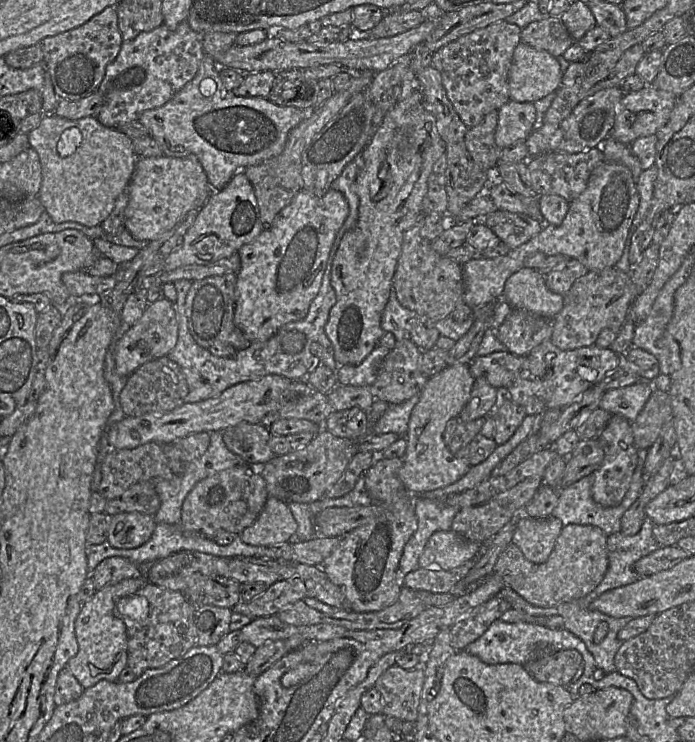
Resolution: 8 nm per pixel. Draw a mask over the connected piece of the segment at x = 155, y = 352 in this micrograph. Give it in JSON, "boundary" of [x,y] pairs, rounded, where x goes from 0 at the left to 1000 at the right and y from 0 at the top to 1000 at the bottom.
{"boundary":[[[230,400],[214,408],[203,429],[178,449],[164,469],[165,501],[184,508],[212,488],[240,480],[252,468],[256,457],[256,435],[252,408]]]}

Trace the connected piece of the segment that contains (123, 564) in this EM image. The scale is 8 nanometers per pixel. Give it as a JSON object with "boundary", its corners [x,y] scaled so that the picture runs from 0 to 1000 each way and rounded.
{"boundary":[[[158,751],[148,755],[129,776],[138,796],[142,796],[178,780],[196,778],[199,774],[199,761],[177,751]]]}

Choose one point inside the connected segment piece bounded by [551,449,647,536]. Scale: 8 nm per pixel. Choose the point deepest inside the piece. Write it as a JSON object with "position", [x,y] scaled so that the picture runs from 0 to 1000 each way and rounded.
{"position":[827,681]}

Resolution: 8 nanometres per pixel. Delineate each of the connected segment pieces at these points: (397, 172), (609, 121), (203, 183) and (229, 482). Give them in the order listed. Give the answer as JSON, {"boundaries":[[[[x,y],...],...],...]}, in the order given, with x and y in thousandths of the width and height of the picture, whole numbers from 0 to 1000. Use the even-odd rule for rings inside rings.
{"boundaries":[[[[600,120],[557,151],[527,198],[509,214],[515,224],[509,248],[517,265],[515,295],[509,307],[494,317],[478,352],[476,384],[483,408],[468,438],[486,493],[518,491],[557,447],[548,441],[548,430],[564,391],[581,315],[607,291],[616,241],[626,218],[640,205],[627,160],[613,147],[609,127]]],[[[881,117],[863,121],[836,135],[822,154],[806,167],[810,177],[810,189],[801,204],[827,208],[865,197],[883,168],[896,129],[898,125],[892,117]]],[[[279,208],[268,212],[199,212],[188,244],[183,252],[186,271],[180,280],[180,307],[197,323],[216,326],[232,319],[256,302],[276,282],[289,282],[308,259],[295,230]]],[[[353,624],[319,633],[285,650],[271,664],[262,679],[259,710],[302,726],[321,716],[344,721],[365,705],[384,673],[383,651],[370,629]]]]}

